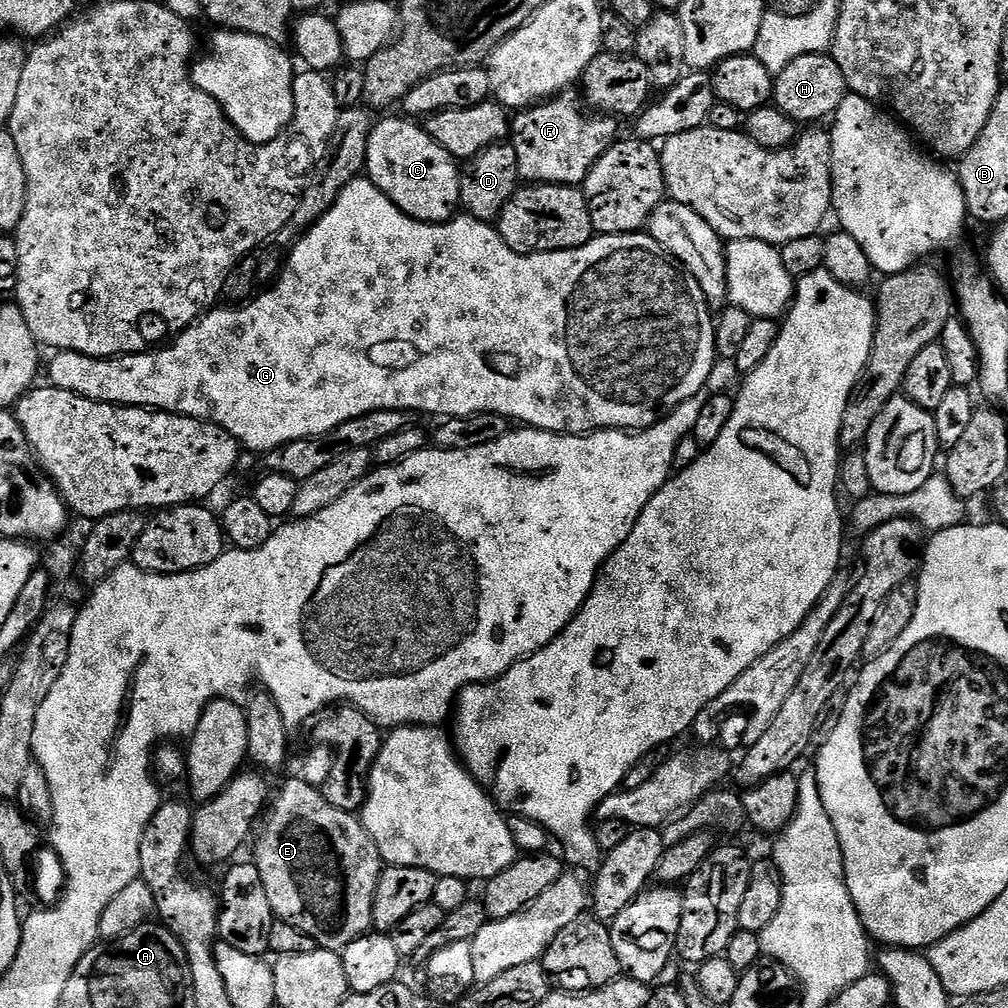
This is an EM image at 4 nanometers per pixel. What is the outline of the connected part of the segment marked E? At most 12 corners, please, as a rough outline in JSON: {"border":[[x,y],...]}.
{"border":[[304,779],[254,856],[273,917],[343,953],[386,867],[359,815]]}

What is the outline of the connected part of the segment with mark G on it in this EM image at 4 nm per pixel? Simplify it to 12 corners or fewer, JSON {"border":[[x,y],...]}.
{"border":[[357,178],[269,292],[51,387],[273,452],[374,410],[651,428],[718,364],[643,231]]}

